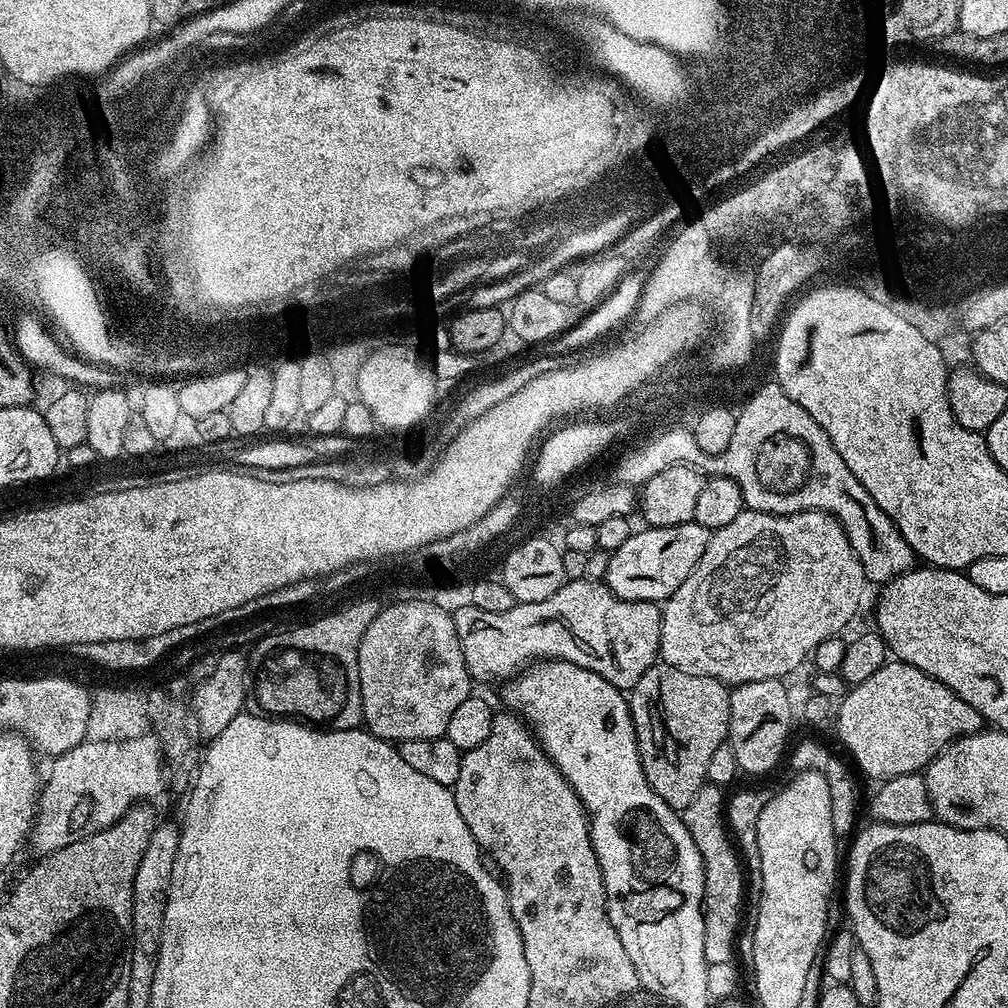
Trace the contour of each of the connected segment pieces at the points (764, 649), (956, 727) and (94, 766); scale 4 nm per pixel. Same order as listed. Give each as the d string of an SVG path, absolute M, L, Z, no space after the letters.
M745 510L742 514L738 514L738 518L734 518L734 522L715 529L709 535L706 550L702 550L702 558L698 558L698 566L690 570L690 578L686 578L686 582L682 582L682 586L678 586L678 590L674 590L674 594L670 594L670 598L663 601L660 613L662 634L659 659L663 663L674 666L674 670L686 670L686 674L713 676L729 686L788 678L788 675L803 660L807 661L811 657L818 642L826 642L826 638L841 635L845 631L843 628L855 618L856 611L860 608L864 587L866 587L866 581L862 562L856 551L852 549L850 538L844 533L843 525L831 513L810 511L795 512L789 516L775 516L769 512Z
M893 659L882 670L877 670L874 678L866 678L864 684L855 685L846 698L838 704L838 729L840 740L848 747L848 752L856 756L855 767L864 772L872 772L876 782L894 778L901 772L920 772L946 742L960 739L962 734L979 732L985 727L983 716L977 716L970 702L960 699L960 695L945 686L938 684L933 676L922 670L907 667L902 660Z
M145 734L129 740L89 740L74 746L74 750L66 750L66 754L55 757L51 761L52 769L48 772L48 781L43 781L42 791L36 805L36 819L32 822L30 848L43 858L52 852L62 850L82 838L90 838L90 834L98 834L118 818L122 818L132 809L133 804L151 801L151 796L159 794L166 788L166 761L155 735Z

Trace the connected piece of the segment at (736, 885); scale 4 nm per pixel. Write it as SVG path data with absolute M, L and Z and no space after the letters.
M705 782L694 802L682 809L682 815L704 863L704 926L710 926L710 936L718 938L718 932L722 932L718 928L728 924L728 918L730 926L738 926L740 899L744 896L746 885L746 872L726 823L725 789L721 785Z

